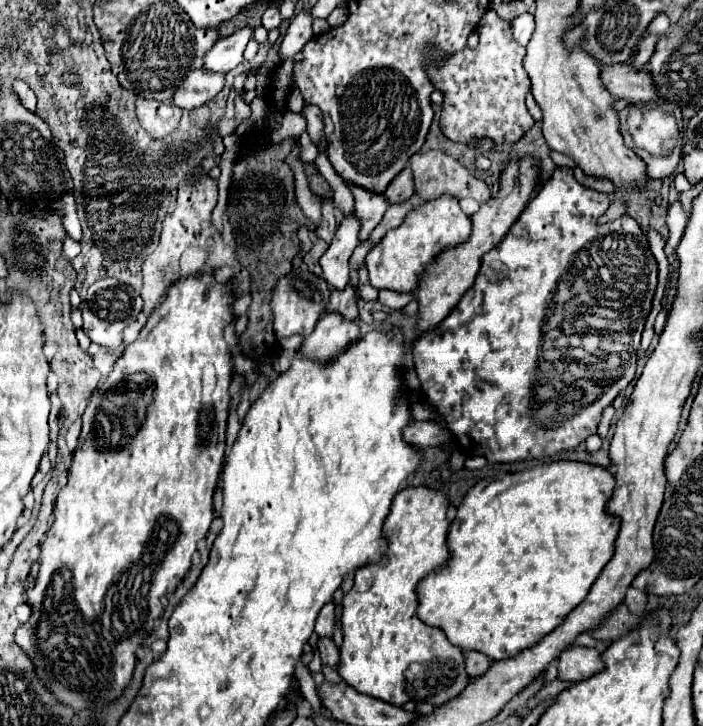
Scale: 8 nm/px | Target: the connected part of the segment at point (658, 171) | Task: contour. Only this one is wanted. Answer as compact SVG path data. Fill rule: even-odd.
M627 108L619 112L619 130L621 130L621 134L623 134L627 146L647 164L647 174L649 174L651 178L665 178L665 176L671 176L671 172L675 170L675 166L681 161L682 146L680 144L677 145L669 156L651 156L649 152L637 148L635 142L633 142L633 138L631 138L631 134L627 132L627 122L625 122L625 120L627 120L627 114L629 114Z

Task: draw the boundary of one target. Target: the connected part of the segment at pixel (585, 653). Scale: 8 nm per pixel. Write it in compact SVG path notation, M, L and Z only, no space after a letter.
M571 646L559 656L557 680L561 682L587 680L593 674L597 674L601 668L603 668L603 662L597 650L583 648L583 646Z

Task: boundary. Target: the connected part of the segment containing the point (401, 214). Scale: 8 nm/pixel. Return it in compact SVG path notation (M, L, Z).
M411 202L395 204L395 206L391 206L391 208L385 212L385 216L383 216L381 224L383 224L387 230L395 228L395 226L399 226L399 222L405 218L405 214L407 214L409 210L411 210Z

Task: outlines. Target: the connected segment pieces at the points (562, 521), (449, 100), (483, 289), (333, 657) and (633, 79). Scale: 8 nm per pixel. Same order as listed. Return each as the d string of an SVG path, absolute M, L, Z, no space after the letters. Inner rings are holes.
M551 462L551 464L543 464L537 468L525 470L525 472L507 474L501 480L487 484L481 492L479 492L479 488L471 488L467 492L467 496L463 498L463 502L459 504L453 524L449 524L449 532L447 532L449 560L447 560L447 566L443 564L441 568L433 570L417 586L417 602L419 602L417 616L425 624L441 628L445 632L445 636L461 650L477 650L481 654L487 654L493 662L511 658L511 656L519 654L521 650L531 648L543 636L547 636L551 630L555 630L557 626L563 624L567 614L583 602L583 598L589 594L589 588L599 578L605 564L611 560L613 550L615 550L615 540L619 534L619 524L621 524L619 518L605 512L607 500L613 494L613 486L615 486L615 478L601 466L593 466L593 464L585 464L585 462Z
M487 10L479 20L477 48L463 48L455 54L439 54L439 50L425 50L425 66L431 84L445 96L441 104L441 132L453 140L477 148L477 140L489 138L497 146L521 140L533 126L527 112L525 96L529 92L529 78L523 68L525 46L519 46L511 32L511 22L501 20L493 10Z
M555 168L541 192L529 200L523 214L509 228L509 234L483 256L473 290L465 292L441 326L427 332L413 344L415 372L421 382L423 400L443 414L447 428L455 436L465 456L485 456L489 462L501 464L529 458L547 458L555 456L557 452L571 450L597 432L603 410L633 380L635 354L627 356L621 378L603 386L585 380L579 380L579 384L569 384L563 362L549 362L541 358L545 308L551 308L551 298L555 298L555 286L559 286L559 278L571 278L567 286L575 286L575 298L567 298L567 306L559 308L587 304L591 300L591 290L595 292L595 276L603 288L615 288L617 280L627 280L633 274L637 274L637 288L657 288L657 262L649 250L645 232L627 214L613 222L601 222L599 218L607 212L607 208L607 194L581 186L575 180L571 168ZM597 272L609 272L611 276L607 278L605 274ZM563 402L577 406L573 416L563 414L563 424L559 424L557 430L541 430L541 408L547 404L557 408Z
M319 638L319 654L325 664L331 668L337 668L337 658L339 658L339 646L335 644L333 638Z
M617 64L617 66L603 66L601 76L605 88L611 92L613 98L623 98L631 104L659 100L651 72L645 70L637 72L629 64Z

